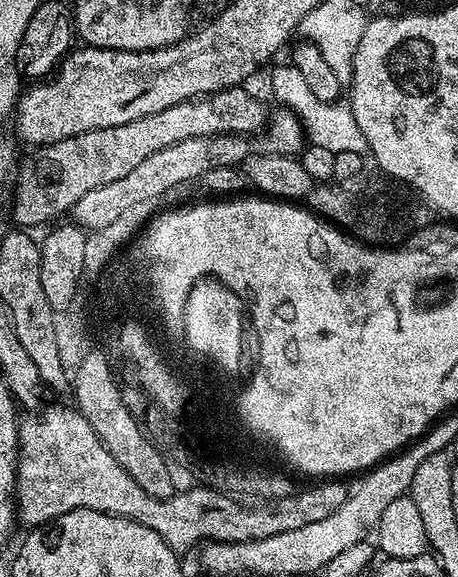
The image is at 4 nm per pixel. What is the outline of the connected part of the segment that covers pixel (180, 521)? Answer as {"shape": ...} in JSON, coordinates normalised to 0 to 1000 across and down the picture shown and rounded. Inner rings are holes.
{"shape":[[[114,704],[107,711],[90,709],[85,714],[61,721],[55,731],[41,733],[44,769],[35,797],[35,887],[46,906],[55,913],[76,915],[114,905],[127,894],[164,884],[203,884],[205,887],[231,887],[240,894],[282,898],[354,929],[354,936],[373,953],[400,957],[421,946],[434,948],[450,939],[552,939],[555,936],[581,936],[581,929],[607,929],[607,922],[635,922],[642,915],[659,915],[668,908],[686,908],[692,901],[712,901],[727,887],[738,887],[747,873],[760,865],[762,837],[751,832],[699,832],[688,839],[672,839],[666,849],[638,853],[614,863],[576,861],[563,873],[520,873],[502,867],[502,860],[485,858],[483,853],[456,849],[452,842],[428,839],[421,849],[380,853],[367,863],[338,863],[328,860],[240,790],[240,783],[214,763],[205,742],[179,721],[172,711],[148,704]]]}

